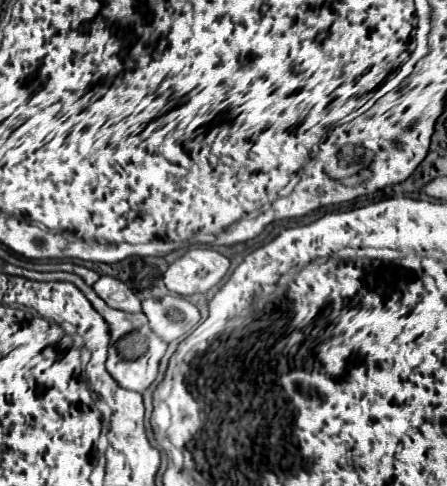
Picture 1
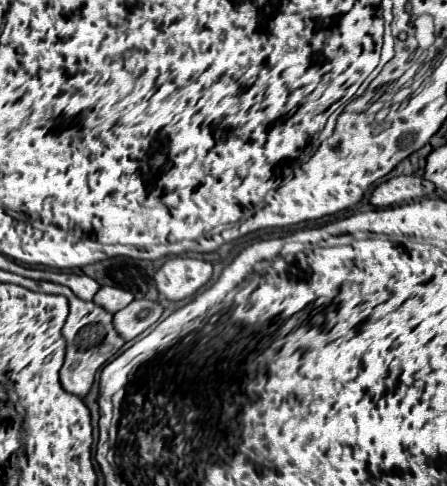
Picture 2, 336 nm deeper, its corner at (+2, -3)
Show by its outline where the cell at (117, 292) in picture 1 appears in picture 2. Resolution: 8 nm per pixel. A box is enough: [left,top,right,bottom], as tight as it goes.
[94,286,134,314]

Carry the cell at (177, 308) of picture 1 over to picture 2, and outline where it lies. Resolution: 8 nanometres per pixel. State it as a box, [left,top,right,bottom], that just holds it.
[114,300,162,340]

